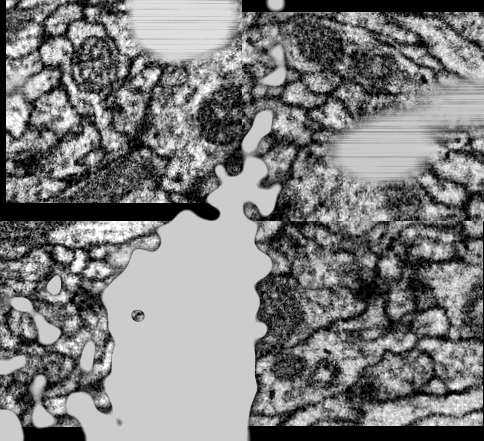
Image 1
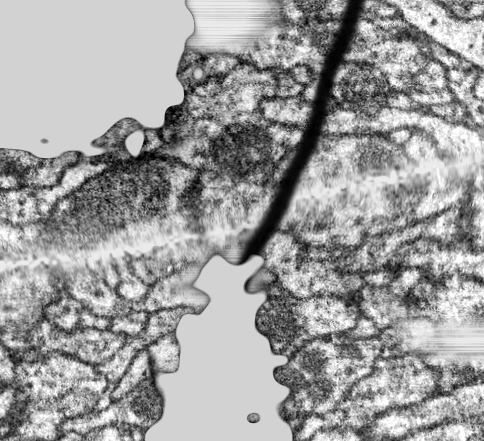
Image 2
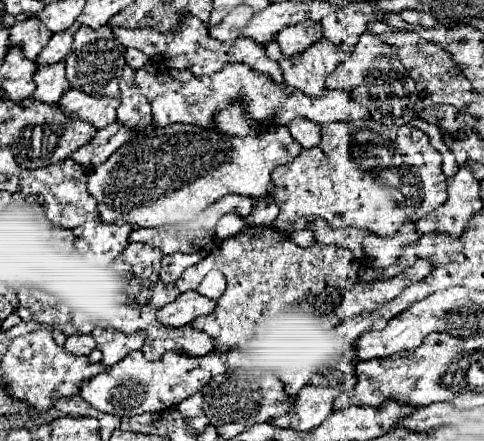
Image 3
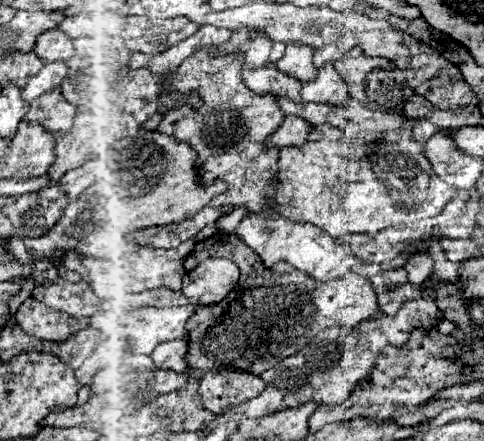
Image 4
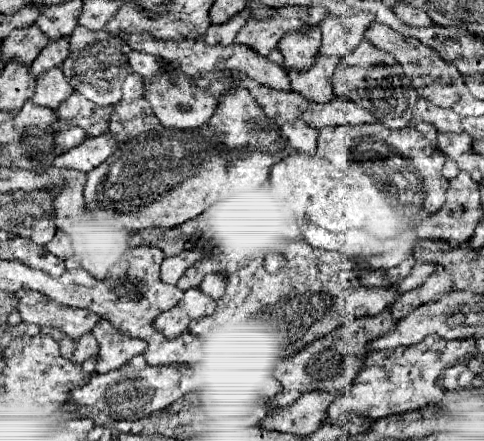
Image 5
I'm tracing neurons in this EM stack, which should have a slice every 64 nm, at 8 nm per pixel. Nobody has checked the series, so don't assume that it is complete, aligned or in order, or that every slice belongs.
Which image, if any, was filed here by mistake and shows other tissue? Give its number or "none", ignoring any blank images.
none

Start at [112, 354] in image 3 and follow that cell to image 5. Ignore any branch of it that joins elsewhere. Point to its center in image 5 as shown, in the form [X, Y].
[117, 349]

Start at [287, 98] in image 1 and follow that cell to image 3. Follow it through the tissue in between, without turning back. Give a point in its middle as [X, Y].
[295, 41]

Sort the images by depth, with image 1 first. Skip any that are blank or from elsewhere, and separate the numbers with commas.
1, 2, 4, 5, 3

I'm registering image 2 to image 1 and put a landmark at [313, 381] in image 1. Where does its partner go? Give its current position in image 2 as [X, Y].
[310, 397]

